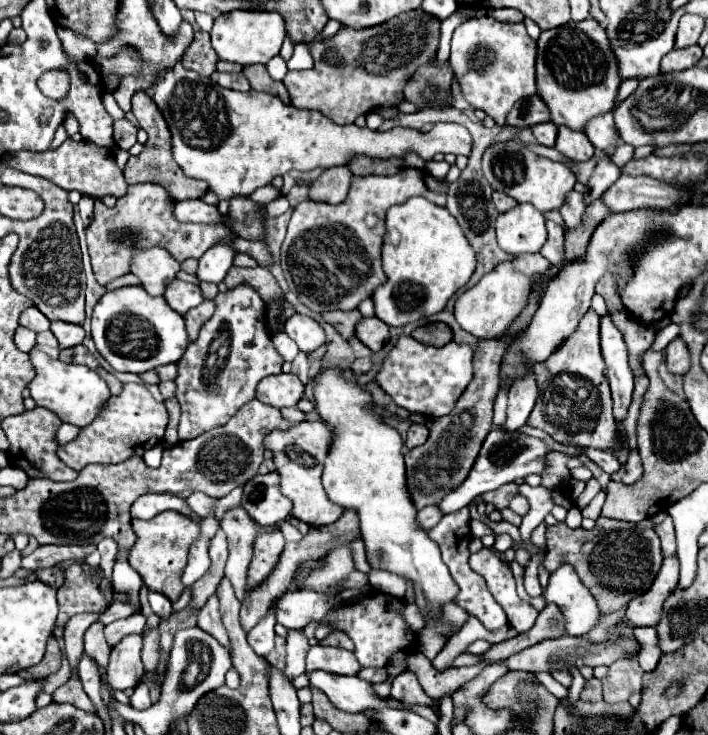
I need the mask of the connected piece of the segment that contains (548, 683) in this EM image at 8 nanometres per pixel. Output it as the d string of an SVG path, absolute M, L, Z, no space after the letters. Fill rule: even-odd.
M541 672L537 674L537 680L543 684L546 689L556 696L559 700L567 698L568 689L552 678L548 672Z

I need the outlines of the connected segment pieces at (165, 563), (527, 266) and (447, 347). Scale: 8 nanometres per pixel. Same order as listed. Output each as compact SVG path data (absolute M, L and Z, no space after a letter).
M174 510L162 512L152 520L132 520L132 524L138 540L130 550L130 566L142 576L148 590L162 592L172 602L176 602L184 590L180 576L188 560L190 544L194 542L194 536L198 536L198 524Z
M522 254L510 262L498 264L494 272L488 272L476 286L458 296L454 306L454 316L458 324L476 338L500 338L510 328L512 320L526 306L530 294L532 274L544 272L550 262L542 254Z
M402 334L384 358L382 368L376 374L376 382L398 406L408 412L422 414L426 418L440 418L452 412L454 404L474 378L472 352L474 350L470 344L458 344L452 340L436 348Z

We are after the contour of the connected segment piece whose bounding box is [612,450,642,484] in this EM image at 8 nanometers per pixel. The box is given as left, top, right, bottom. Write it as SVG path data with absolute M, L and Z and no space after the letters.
M630 450L630 460L620 468L618 474L612 476L612 480L624 482L624 484L634 484L634 482L638 482L638 478L642 478L640 454L638 454L638 450Z

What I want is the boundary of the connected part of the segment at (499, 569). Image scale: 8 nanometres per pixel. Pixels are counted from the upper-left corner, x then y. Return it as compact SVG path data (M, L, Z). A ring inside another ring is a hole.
M482 548L470 556L470 568L484 576L490 594L504 608L508 622L512 624L512 604L516 604L514 608L522 608L522 602L516 594L516 580L508 566L492 550Z

